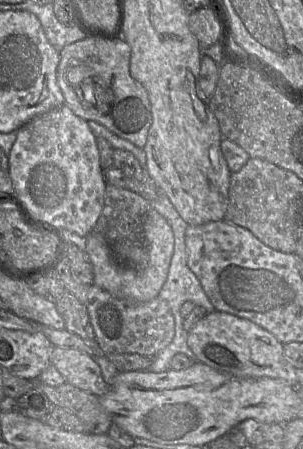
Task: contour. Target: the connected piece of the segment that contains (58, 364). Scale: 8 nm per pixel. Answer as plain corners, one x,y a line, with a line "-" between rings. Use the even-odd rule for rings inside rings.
54,346
50,362
64,377
66,383
83,391
100,397
110,388
104,381
95,358
84,352
73,348

